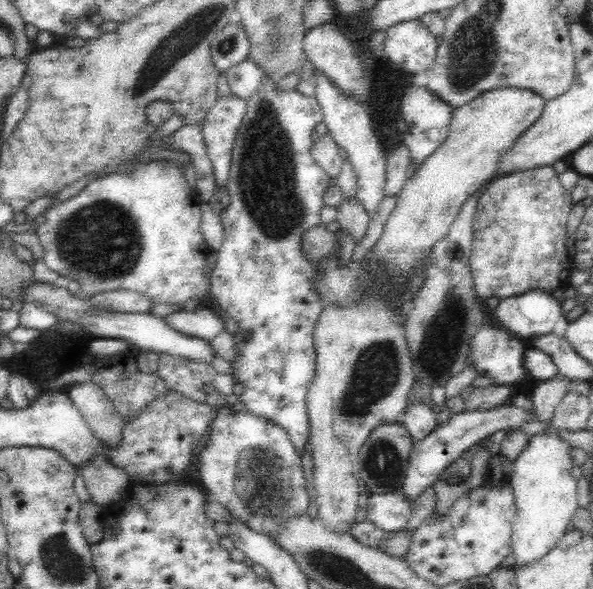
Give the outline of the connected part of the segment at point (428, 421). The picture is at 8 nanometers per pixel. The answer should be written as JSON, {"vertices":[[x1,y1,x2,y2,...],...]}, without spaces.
{"vertices":[[420,401,407,405,401,420,414,442,422,441,438,425,436,413]]}

